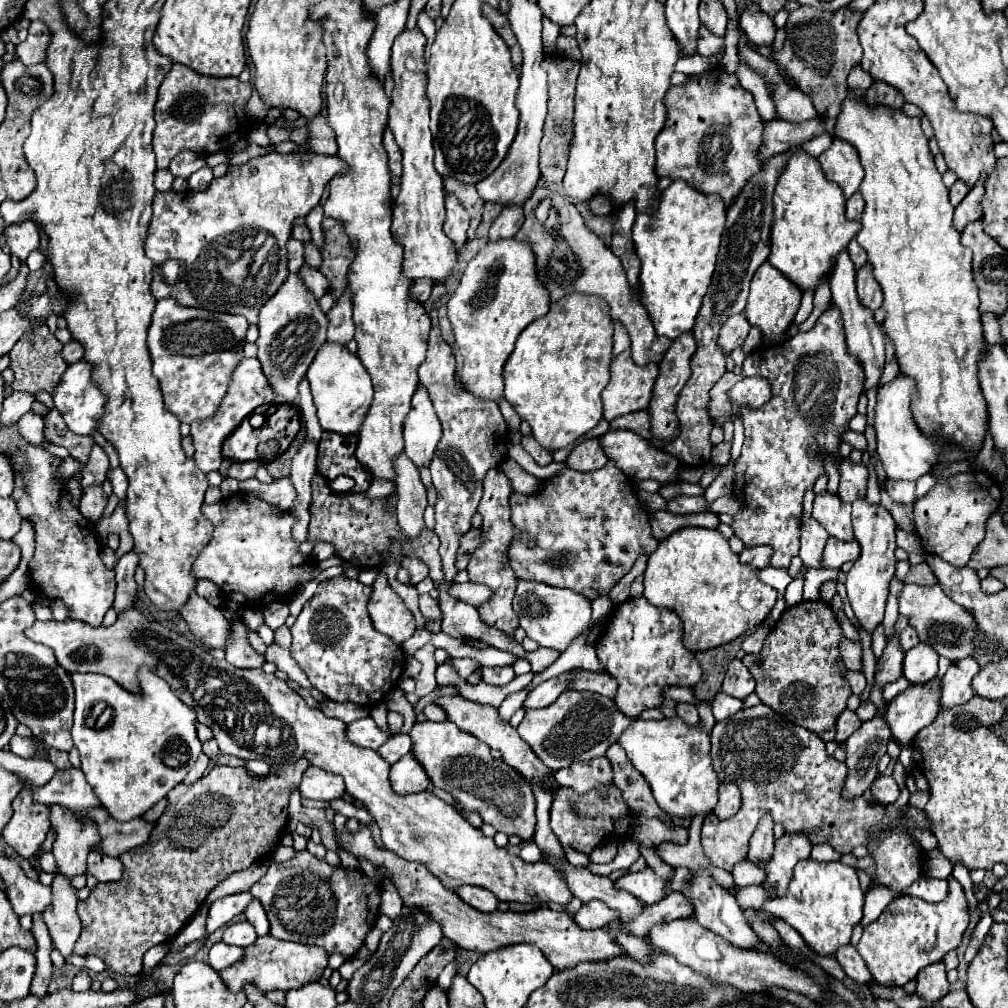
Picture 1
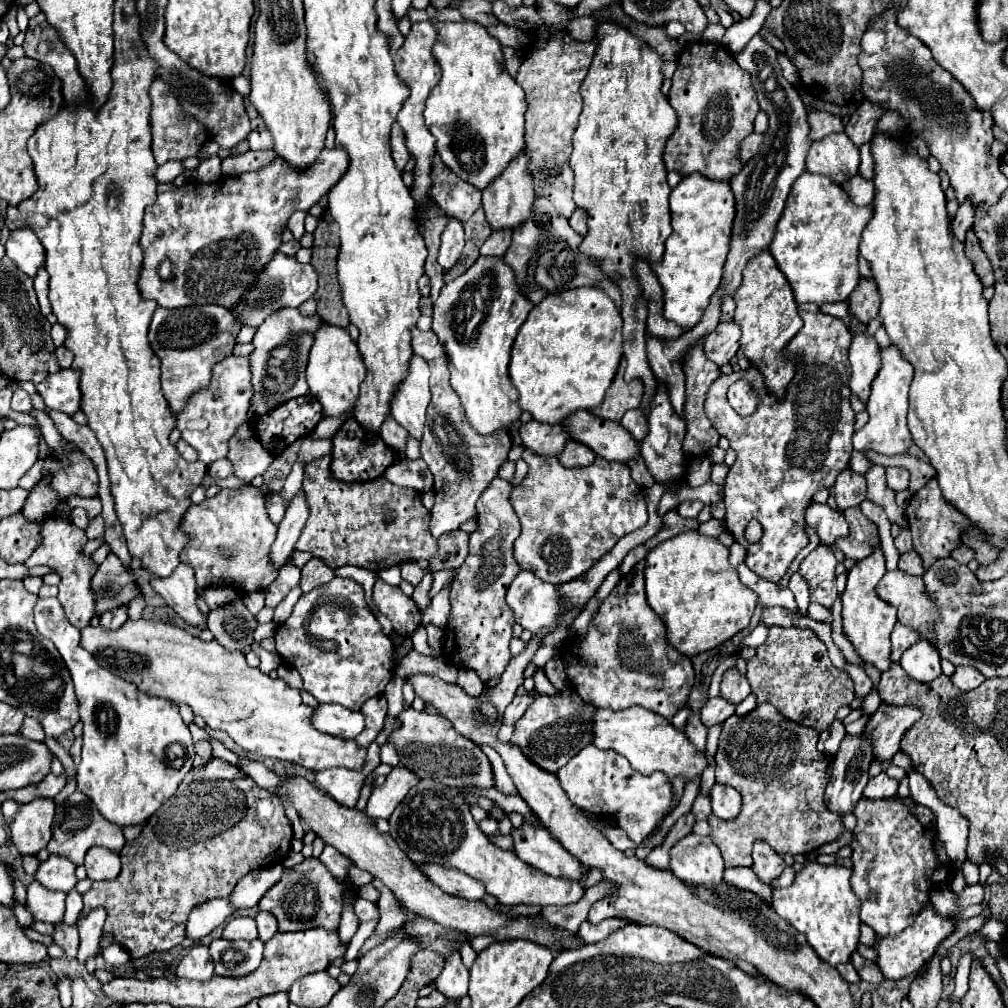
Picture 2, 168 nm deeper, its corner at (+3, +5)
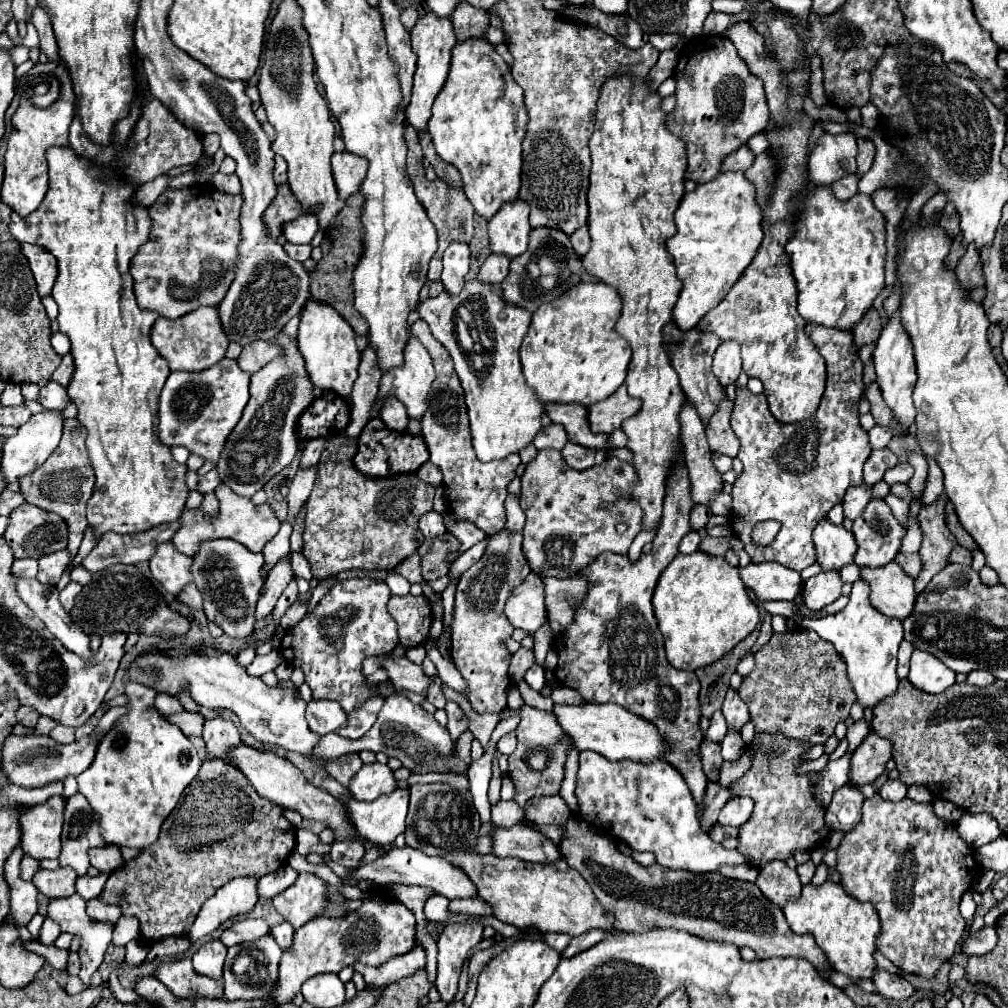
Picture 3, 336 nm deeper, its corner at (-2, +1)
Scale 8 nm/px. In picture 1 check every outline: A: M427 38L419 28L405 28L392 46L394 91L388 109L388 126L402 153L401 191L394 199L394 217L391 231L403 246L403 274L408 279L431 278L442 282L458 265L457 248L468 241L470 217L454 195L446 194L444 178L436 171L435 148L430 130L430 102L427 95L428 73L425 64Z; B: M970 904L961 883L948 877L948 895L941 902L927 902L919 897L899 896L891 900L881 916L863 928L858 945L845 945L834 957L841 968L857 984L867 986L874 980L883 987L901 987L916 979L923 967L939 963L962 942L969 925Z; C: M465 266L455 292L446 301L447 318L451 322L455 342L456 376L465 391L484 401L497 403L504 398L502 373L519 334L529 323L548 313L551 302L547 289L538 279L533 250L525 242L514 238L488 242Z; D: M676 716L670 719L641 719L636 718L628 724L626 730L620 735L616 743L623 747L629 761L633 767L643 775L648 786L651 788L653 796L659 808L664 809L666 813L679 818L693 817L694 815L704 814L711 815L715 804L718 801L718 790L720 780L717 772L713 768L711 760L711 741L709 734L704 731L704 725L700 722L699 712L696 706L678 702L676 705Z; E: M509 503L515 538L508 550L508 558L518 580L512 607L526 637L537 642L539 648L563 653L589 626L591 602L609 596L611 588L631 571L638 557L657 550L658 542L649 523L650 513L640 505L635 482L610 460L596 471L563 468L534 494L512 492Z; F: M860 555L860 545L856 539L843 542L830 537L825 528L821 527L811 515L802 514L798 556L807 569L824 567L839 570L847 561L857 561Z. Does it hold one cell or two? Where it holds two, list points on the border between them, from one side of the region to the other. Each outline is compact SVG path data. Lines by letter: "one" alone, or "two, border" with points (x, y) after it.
A: two, border (446, 194), (443, 229), (456, 248)
B: two, border (856, 947), (864, 963), (872, 979)
C: one
D: two, border (676, 716), (690, 726), (700, 722)
E: two, border (518, 580), (529, 579), (552, 586), (570, 588), (591, 601)
F: two, border (829, 535), (823, 548), (823, 566)

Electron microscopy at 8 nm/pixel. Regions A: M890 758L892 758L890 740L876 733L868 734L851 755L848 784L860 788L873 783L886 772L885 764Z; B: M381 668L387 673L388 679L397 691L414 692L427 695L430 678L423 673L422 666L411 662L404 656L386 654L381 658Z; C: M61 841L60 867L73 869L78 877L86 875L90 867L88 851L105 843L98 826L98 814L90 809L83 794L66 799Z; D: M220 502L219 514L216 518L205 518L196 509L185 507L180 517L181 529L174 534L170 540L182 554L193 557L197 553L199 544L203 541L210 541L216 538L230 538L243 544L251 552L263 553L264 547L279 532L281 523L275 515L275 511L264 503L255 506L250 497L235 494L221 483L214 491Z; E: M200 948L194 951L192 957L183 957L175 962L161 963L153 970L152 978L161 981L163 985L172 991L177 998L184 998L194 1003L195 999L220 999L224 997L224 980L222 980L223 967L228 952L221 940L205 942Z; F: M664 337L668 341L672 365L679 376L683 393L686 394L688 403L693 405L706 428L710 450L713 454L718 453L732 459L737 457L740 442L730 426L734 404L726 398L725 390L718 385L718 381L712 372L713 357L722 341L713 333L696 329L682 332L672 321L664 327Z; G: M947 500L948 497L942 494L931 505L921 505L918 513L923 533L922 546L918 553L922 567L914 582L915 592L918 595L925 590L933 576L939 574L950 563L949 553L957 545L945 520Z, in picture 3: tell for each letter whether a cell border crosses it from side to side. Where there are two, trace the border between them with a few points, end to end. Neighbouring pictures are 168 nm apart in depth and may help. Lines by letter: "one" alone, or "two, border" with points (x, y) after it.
A: one
B: one
C: one
D: one
E: two, border (192, 957), (192, 966), (199, 973), (209, 977), (221, 978)
F: two, border (726, 398), (720, 402), (718, 410), (709, 419), (707, 429)
G: one

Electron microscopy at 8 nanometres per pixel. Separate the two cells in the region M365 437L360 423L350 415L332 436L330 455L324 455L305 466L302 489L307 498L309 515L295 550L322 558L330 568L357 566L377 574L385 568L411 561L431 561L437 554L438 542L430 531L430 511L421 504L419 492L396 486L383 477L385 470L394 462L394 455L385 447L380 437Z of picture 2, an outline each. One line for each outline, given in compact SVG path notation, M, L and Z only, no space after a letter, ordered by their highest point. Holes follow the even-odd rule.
M353 415L341 423L331 439L330 472L336 481L368 482L383 477L385 470L394 462L394 455L387 449L380 437L365 439L366 434Z
M324 455L305 466L302 489L307 498L309 515L296 542L296 551L309 552L313 557L322 558L330 568L357 566L377 574L391 566L420 559L431 561L435 557L438 542L430 531L431 513L421 504L419 492L396 486L384 477L368 482L336 481L330 472L330 461L330 455Z

